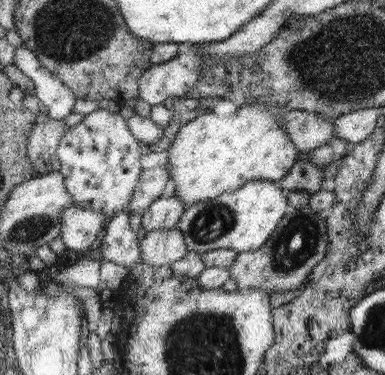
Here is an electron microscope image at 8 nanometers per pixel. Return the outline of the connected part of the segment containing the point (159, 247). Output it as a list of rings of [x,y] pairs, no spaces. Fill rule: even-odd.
[[[158,228],[147,232],[140,241],[141,262],[151,266],[168,266],[181,260],[188,252],[184,234],[174,228]]]

